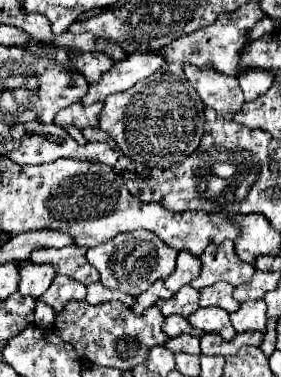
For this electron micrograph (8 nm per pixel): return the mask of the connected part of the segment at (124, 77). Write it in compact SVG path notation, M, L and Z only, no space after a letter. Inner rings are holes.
M160 52L128 54L122 62L112 66L112 70L108 70L108 74L100 78L100 82L90 84L90 90L82 102L88 102L88 104L104 102L106 96L124 92L132 88L136 82L152 76L154 72L160 70L162 64L164 64L164 56Z

